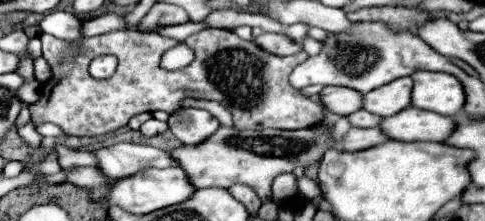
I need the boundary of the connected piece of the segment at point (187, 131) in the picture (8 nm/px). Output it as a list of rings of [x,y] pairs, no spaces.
[[[181,108],[179,112],[171,114],[167,122],[169,122],[169,130],[185,146],[203,144],[219,128],[219,122],[207,110],[199,110],[199,108]]]

